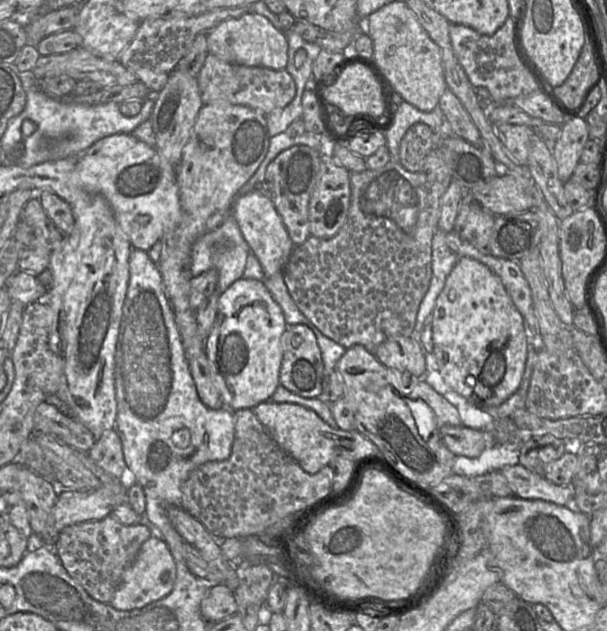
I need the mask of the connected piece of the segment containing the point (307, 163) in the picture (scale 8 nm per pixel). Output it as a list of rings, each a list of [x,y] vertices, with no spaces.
[[[305,145],[283,150],[267,166],[264,179],[256,189],[270,198],[295,246],[311,236],[308,206],[319,173],[320,155],[318,150]]]

